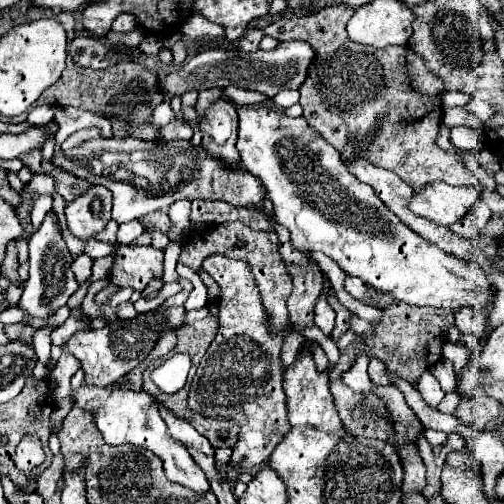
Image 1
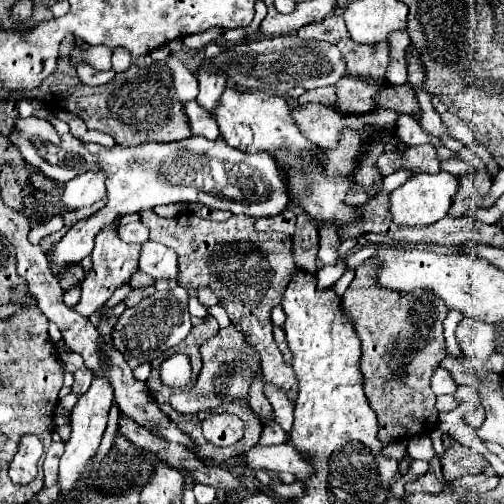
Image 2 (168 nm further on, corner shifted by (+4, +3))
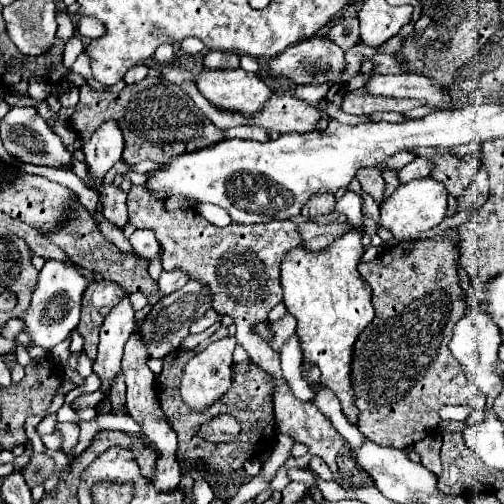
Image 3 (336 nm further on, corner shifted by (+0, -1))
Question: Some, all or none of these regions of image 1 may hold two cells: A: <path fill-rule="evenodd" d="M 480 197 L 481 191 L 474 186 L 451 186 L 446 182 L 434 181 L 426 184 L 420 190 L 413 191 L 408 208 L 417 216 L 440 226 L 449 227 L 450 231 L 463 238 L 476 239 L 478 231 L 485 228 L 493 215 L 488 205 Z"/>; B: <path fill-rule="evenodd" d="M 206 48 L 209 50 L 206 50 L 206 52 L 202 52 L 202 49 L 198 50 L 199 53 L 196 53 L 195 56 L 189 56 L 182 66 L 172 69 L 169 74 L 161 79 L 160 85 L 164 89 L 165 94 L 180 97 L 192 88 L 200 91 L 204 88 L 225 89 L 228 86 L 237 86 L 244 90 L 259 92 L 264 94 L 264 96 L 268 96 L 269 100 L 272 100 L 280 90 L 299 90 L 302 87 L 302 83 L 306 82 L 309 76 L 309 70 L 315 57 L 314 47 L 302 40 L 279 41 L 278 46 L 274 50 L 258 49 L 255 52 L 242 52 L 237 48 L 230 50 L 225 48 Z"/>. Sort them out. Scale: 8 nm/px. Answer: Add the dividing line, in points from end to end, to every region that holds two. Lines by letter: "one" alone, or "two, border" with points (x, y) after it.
A: two, border (479, 197), (469, 210), (449, 227)
B: one

